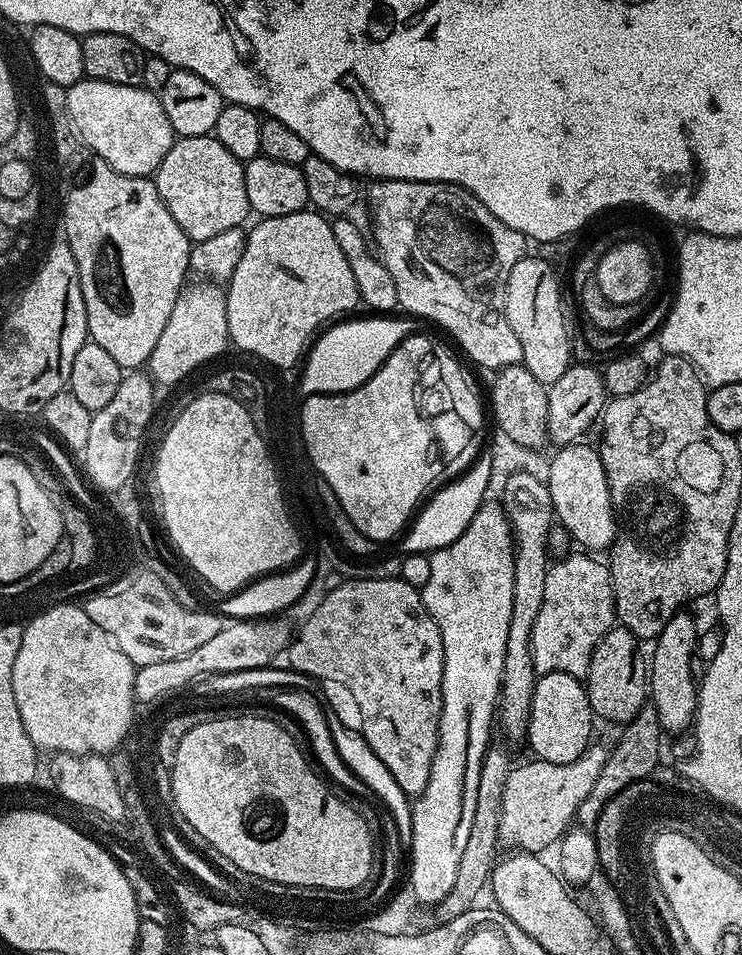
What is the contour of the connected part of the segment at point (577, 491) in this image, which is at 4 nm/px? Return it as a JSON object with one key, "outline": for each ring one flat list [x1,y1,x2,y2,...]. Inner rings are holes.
{"outline":[[573,442,557,447,552,461,548,464,546,483,550,490,550,502,559,527,568,533,573,541,581,544,581,549,600,551,611,549,617,535,617,509,612,502,606,470,602,458,595,447,585,442]]}

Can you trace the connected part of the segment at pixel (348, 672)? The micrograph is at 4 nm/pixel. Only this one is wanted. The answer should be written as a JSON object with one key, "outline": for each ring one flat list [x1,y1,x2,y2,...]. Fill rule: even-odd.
{"outline":[[348,578,337,588,332,588,320,600,320,605,308,616,308,621,300,628,300,633,291,637,286,649,287,667,293,672,300,672,310,677,322,691,332,694,328,698,327,707,333,712,339,713,348,720,354,720,354,727,361,732,374,754,382,758,386,770,390,770,398,786,402,788,409,798,415,798,426,790,426,782,430,778,430,766,436,753,436,747,440,741,440,711,442,710,442,666,444,665,444,651,442,650,442,634,438,630,438,622,430,618,430,614,424,605,421,589,410,586,401,579,374,580]]}

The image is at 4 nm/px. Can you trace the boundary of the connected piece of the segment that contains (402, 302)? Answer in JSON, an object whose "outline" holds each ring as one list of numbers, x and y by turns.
{"outline":[[378,180,369,183,368,204,372,207,372,232,371,239,380,249,378,255,383,260,386,270,390,270,390,278,394,278,394,286,398,290,398,305,405,308,407,315,412,318,421,316,424,320,433,320,440,328,445,328,450,335,456,339,456,344,477,364,480,368,492,368,499,370,506,366,514,366,522,361,522,345,518,342,518,337,514,335,514,330,510,330,508,319,504,313,504,288,508,285,508,275,510,270,518,261,526,255,526,238,518,230,506,226,502,218,494,218,474,194,467,192,465,188,459,188,457,184,444,184,443,182,414,182,413,180]]}

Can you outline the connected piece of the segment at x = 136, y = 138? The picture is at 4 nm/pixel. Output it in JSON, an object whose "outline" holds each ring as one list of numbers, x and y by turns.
{"outline":[[85,78,70,85,67,95,70,118,74,120,85,146,99,159,127,176,151,177,156,173,174,139,170,118,166,118,166,110,162,110,157,93,150,92,143,86,118,86,114,82,98,82]]}

